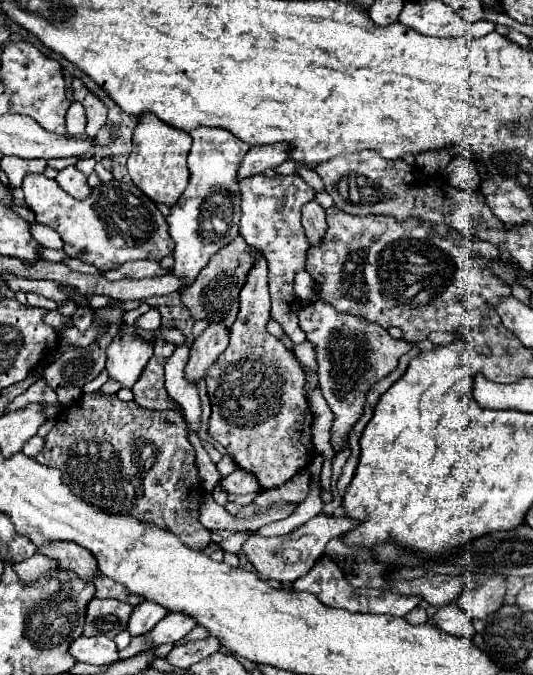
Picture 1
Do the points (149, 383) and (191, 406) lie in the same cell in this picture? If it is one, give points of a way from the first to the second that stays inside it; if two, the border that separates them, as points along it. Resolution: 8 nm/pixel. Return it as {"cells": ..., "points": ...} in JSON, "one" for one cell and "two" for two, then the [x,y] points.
{"cells":"two","points":[[175,345],[173,354],[168,358],[168,361],[165,365],[165,389],[166,392],[169,394],[169,397],[175,403],[177,403],[177,405]]}

